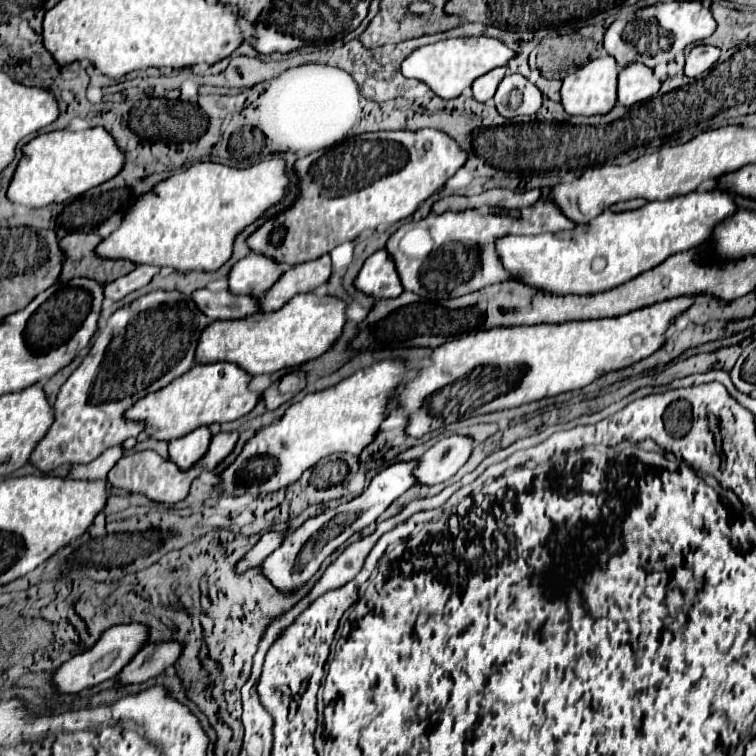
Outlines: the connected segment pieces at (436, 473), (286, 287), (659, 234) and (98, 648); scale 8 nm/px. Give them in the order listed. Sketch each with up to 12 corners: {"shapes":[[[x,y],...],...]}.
{"shapes":[[[453,435],[427,449],[415,467],[419,485],[451,479],[473,439]],[[323,255],[283,273],[263,299],[265,311],[281,309],[299,293],[331,277]],[[699,189],[571,231],[503,237],[503,267],[555,295],[619,287],[735,213]],[[145,625],[107,629],[57,667],[59,695],[113,679],[143,647]]]}

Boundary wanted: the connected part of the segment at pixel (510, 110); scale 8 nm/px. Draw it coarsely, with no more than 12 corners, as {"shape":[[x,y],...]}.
{"shape":[[505,75],[495,93],[501,117],[533,115],[541,91],[523,75]]}

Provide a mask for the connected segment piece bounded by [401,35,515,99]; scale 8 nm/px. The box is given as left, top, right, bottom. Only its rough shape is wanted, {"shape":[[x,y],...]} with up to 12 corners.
{"shape":[[487,35],[411,51],[405,77],[455,99],[515,53]]}

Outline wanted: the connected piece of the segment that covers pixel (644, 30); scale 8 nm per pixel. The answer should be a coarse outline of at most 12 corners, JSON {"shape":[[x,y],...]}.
{"shape":[[699,1],[615,19],[603,47],[621,69],[653,69],[717,23]]}

